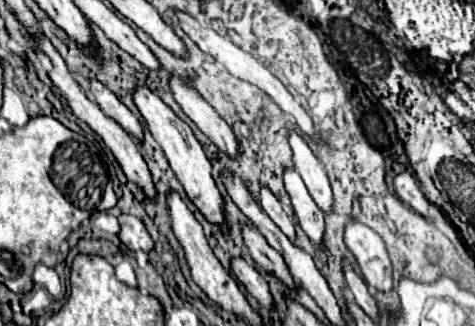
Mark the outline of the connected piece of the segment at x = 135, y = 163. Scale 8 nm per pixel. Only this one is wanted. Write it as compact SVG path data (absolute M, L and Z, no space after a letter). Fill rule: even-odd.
M40 36L40 42L36 44L36 50L38 52L42 52L42 54L46 54L48 58L50 58L50 62L52 62L52 72L50 72L50 78L52 78L52 82L62 90L62 94L66 96L66 100L68 100L68 106L70 106L70 110L80 118L80 120L84 120L96 134L100 134L100 138L104 140L104 144L110 148L110 152L114 154L114 158L118 160L118 164L120 164L120 168L124 170L124 174L126 174L126 178L130 180L130 182L134 182L138 188L142 188L142 192L146 194L146 198L154 198L156 196L156 186L154 186L154 182L152 182L152 174L150 174L150 170L148 170L148 166L146 166L146 162L144 162L144 158L142 158L142 154L140 154L140 150L138 150L138 144L134 142L134 138L130 138L130 134L126 134L120 126L118 126L118 122L114 122L112 118L108 118L96 104L92 104L90 100L88 100L88 96L82 92L82 88L78 86L78 82L74 80L74 76L70 74L70 70L68 70L68 66L64 64L64 60L62 60L62 56L58 54L58 50L50 44L50 40L46 38L46 36Z

